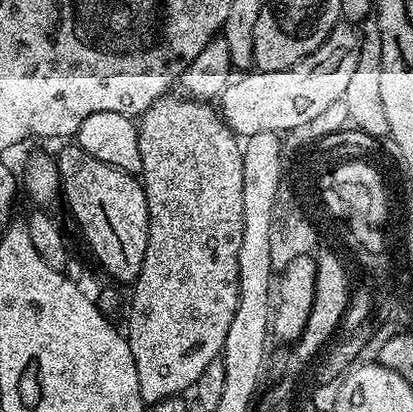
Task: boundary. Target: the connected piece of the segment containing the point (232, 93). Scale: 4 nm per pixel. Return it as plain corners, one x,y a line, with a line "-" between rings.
341,22
318,50
294,66
277,72
252,70
241,75
244,77
240,81
229,83
228,89
218,97
220,115
241,138
267,132
288,134
296,126
309,126
322,110
344,99
350,77
357,69
360,39
361,33
351,23

